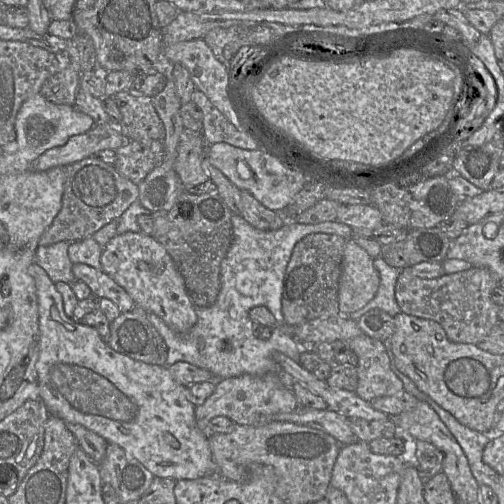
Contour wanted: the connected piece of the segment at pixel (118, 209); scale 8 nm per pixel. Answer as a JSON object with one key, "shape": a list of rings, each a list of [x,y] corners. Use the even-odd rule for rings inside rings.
{"shape":[[[88,157],[67,168],[62,206],[52,224],[39,239],[39,246],[61,241],[78,241],[91,237],[98,230],[121,215],[139,198],[137,184],[121,176],[111,164],[96,157]]]}

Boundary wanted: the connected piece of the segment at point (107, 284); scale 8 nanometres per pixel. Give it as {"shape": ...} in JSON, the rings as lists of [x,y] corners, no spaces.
{"shape":[[[75,263],[72,272],[75,280],[84,282],[97,297],[111,300],[121,313],[129,312],[136,306],[129,294],[103,271]]]}

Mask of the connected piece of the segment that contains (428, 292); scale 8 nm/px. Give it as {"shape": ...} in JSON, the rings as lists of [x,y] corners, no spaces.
{"shape":[[[406,267],[400,271],[395,297],[403,313],[439,323],[450,341],[476,345],[499,322],[501,307],[491,299],[497,286],[499,281],[487,268],[471,267],[439,278],[424,279],[413,275],[411,267]]]}

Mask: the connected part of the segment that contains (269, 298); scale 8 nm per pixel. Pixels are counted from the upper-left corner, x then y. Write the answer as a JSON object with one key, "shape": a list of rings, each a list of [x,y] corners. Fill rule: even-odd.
{"shape":[[[232,214],[233,241],[229,251],[221,262],[221,290],[216,303],[209,308],[194,307],[197,322],[186,333],[176,333],[159,316],[147,313],[148,319],[155,329],[163,337],[168,353],[166,365],[176,362],[188,362],[203,369],[221,369],[230,366],[230,358],[236,357],[236,347],[240,347],[239,336],[253,335],[253,321],[249,311],[256,306],[265,306],[274,316],[279,324],[284,323],[282,313],[282,292],[284,286],[284,274],[290,260],[295,244],[305,236],[315,233],[334,234],[343,237],[346,241],[352,238],[353,230],[346,224],[337,220],[321,222],[318,224],[301,224],[295,221],[287,221],[280,229],[264,231],[251,226],[242,215]]]}

